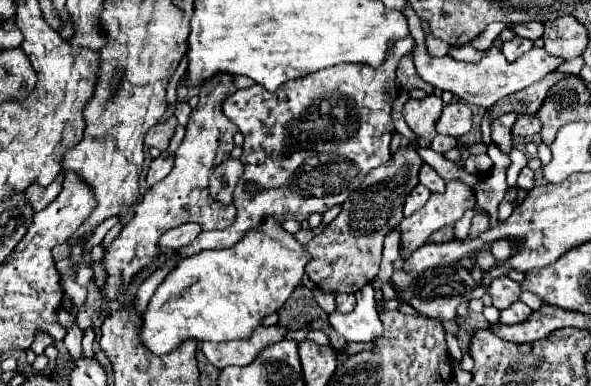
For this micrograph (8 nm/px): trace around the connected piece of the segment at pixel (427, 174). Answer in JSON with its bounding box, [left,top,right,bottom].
[419,164,445,194]

